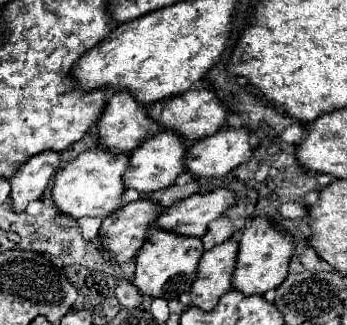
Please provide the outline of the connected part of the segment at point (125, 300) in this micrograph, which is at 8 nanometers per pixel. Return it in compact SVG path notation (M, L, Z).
M121 277L117 283L117 299L127 309L133 309L141 303L141 293L137 287L133 287L133 281L127 277Z

